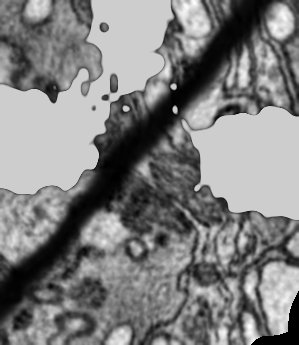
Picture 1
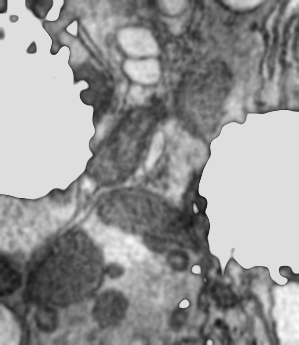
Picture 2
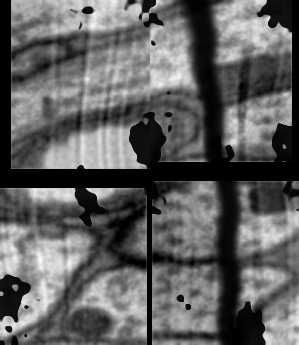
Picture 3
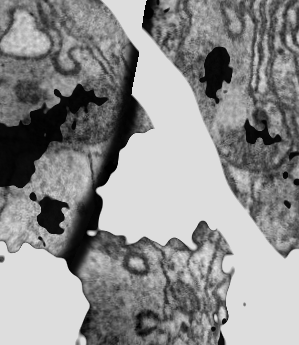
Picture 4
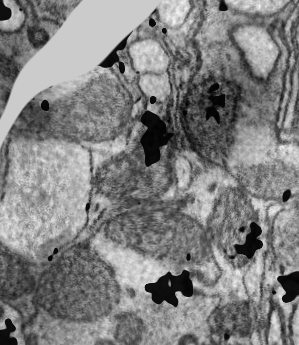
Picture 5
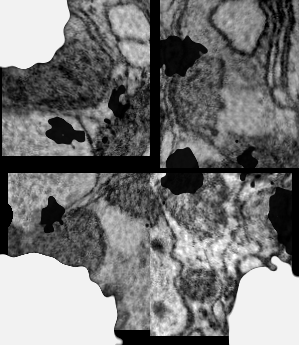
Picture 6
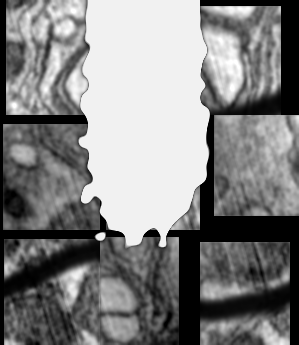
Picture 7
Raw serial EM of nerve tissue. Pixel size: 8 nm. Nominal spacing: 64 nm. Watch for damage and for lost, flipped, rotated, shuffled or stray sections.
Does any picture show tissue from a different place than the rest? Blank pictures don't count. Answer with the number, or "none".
3

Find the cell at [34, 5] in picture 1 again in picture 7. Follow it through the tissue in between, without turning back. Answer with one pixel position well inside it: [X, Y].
[24, 155]

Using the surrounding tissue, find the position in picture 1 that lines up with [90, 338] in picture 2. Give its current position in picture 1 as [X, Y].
[65, 320]

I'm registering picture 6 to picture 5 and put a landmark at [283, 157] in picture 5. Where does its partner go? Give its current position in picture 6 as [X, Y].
[282, 130]

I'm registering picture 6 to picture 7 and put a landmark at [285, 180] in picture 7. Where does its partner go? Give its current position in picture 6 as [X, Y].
[170, 302]

